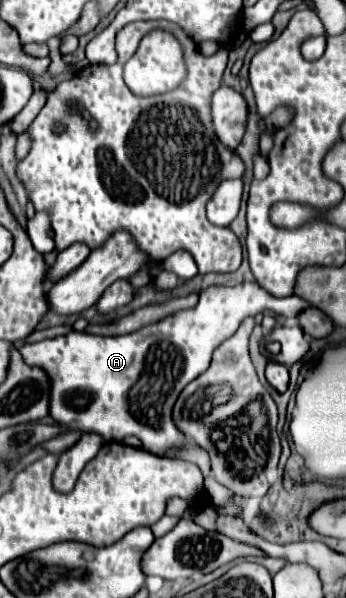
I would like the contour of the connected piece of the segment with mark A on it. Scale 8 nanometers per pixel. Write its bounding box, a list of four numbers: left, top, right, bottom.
[20,283,310,457]

